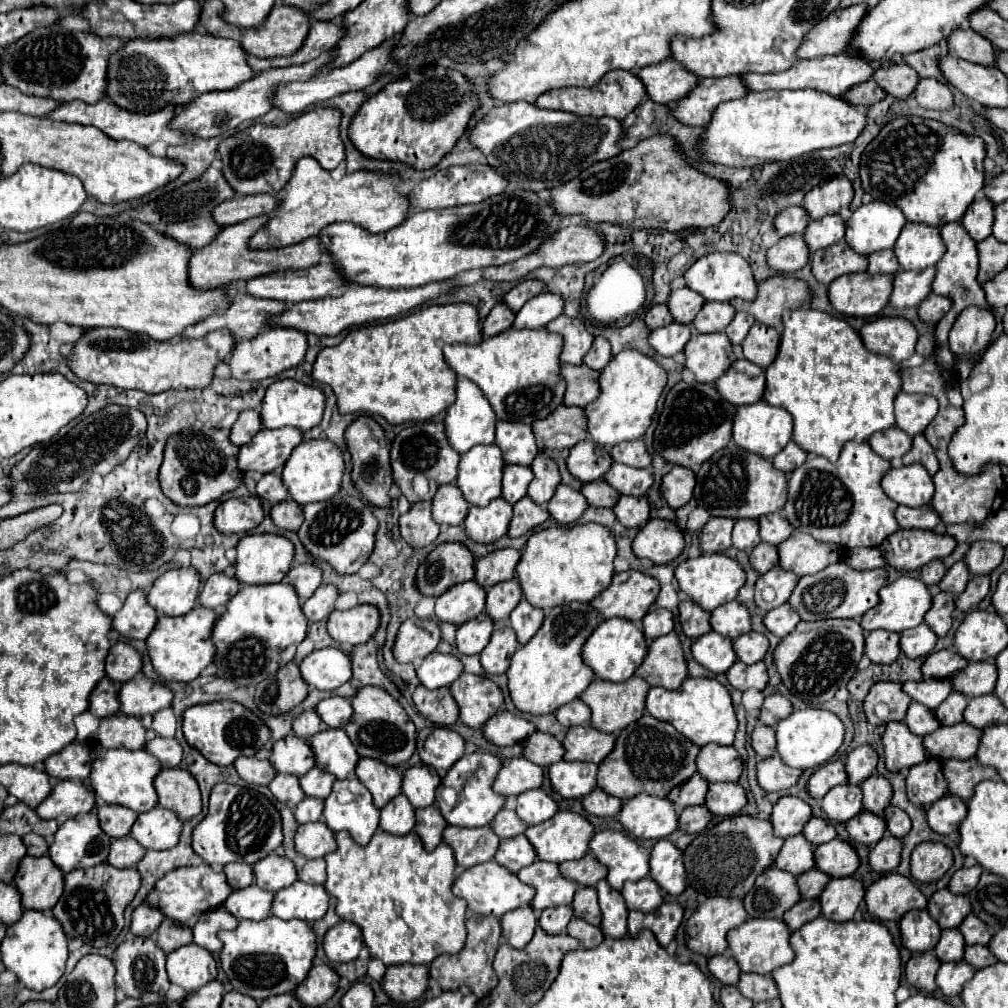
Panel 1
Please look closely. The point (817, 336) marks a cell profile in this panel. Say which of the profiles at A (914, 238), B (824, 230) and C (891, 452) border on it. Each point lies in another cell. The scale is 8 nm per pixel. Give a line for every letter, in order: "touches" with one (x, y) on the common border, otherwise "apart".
A: apart
B: apart
C: touches (879, 431)

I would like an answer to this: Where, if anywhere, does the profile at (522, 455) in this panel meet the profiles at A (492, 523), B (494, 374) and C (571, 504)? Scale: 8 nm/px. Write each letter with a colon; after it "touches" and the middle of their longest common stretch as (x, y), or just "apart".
A: apart
B: touches (514, 421)
C: apart

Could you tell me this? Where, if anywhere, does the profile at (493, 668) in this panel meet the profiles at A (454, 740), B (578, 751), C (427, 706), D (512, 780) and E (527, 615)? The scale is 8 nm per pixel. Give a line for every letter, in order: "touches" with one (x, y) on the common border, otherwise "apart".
A: apart
B: apart
C: apart
D: apart
E: touches (515, 635)

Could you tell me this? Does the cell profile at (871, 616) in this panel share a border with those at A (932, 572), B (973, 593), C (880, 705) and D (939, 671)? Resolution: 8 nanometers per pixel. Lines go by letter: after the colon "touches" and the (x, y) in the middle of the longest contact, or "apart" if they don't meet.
A: touches (923, 581)
B: apart
C: apart
D: apart

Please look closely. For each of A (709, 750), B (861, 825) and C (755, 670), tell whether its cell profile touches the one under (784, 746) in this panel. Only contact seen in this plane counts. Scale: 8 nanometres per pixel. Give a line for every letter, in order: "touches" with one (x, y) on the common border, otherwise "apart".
A: apart
B: apart
C: apart

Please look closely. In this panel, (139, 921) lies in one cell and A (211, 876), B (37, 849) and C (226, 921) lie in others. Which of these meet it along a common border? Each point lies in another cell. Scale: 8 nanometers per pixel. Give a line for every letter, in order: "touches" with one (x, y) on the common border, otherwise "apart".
A: touches (154, 909)
B: apart
C: apart

